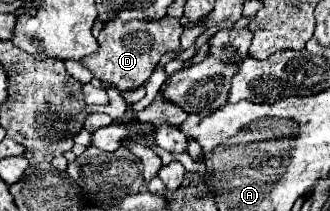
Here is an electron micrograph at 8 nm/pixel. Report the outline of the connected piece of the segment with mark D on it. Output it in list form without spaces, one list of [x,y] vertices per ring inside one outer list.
[[[165,16],[155,22],[143,22],[143,20],[133,20],[133,22],[121,22],[121,20],[109,20],[105,22],[101,34],[99,34],[99,50],[87,58],[81,60],[83,68],[91,70],[91,74],[99,80],[115,84],[119,90],[135,90],[147,82],[155,66],[159,64],[159,58],[169,52],[179,48],[179,38],[181,38],[183,26],[179,20]]]

